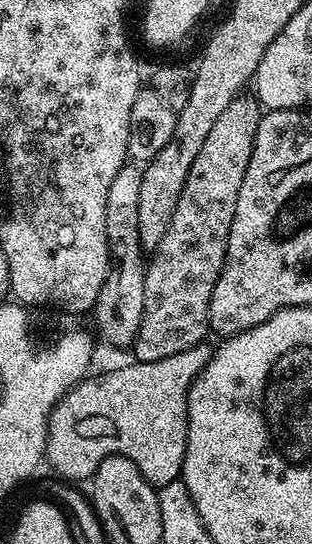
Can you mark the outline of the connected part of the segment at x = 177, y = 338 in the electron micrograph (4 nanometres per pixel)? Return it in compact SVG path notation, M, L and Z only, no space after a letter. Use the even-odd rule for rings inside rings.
M253 98L233 99L216 117L208 141L192 161L176 213L172 213L172 225L168 225L162 244L146 263L142 328L132 344L133 358L139 363L184 353L184 349L199 346L208 335L212 289L226 260L236 197L252 157L259 118L260 107Z

